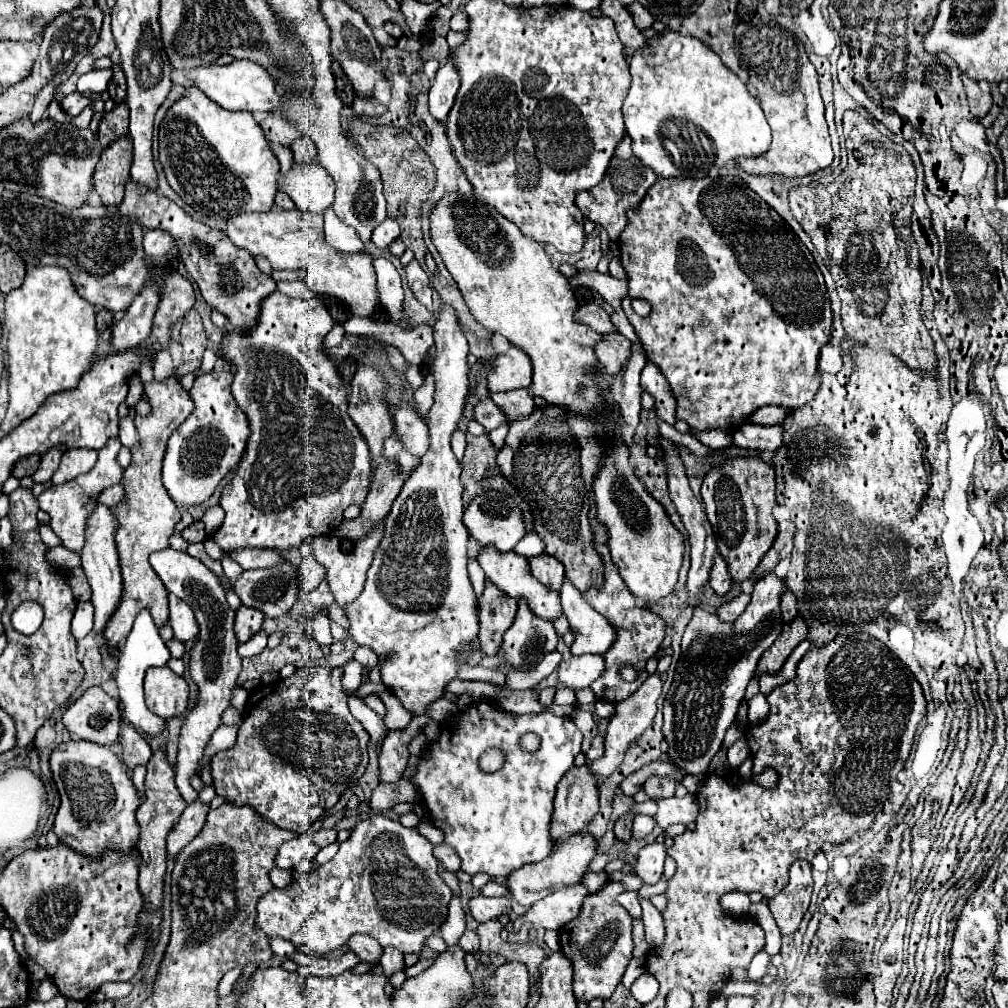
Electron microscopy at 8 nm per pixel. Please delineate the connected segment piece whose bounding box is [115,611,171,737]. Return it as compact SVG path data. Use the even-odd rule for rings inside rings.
M141 611L137 615L135 623L133 623L131 633L125 639L123 649L121 649L119 667L117 667L117 673L115 673L115 681L117 681L117 687L119 687L119 697L121 697L121 705L123 705L125 717L129 719L129 723L135 729L143 731L147 737L161 735L163 729L165 729L165 721L147 709L145 699L143 699L143 677L145 677L147 669L151 669L151 667L163 667L163 665L167 665L169 659L171 659L171 653L169 653L167 645L161 641L161 635L159 635L159 631L157 631L157 627L155 627L149 611Z

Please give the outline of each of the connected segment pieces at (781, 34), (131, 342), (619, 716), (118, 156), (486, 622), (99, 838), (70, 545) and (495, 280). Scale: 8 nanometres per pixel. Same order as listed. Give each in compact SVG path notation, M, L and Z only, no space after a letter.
M739 21L735 27L735 49L741 67L751 77L751 85L759 91L761 107L773 133L769 151L755 159L737 159L737 165L753 175L779 173L785 177L803 177L829 167L833 149L825 107L819 95L815 65L809 61L803 43L789 29L757 29L747 21Z
M151 281L145 289L135 297L131 307L125 311L125 317L115 321L111 329L111 347L115 351L129 351L131 347L139 347L149 339L153 313L159 303L159 285Z
M664 656L658 661L657 669L655 673L649 675L646 681L639 687L639 691L635 691L631 697L627 697L625 701L617 703L617 711L609 723L609 729L607 729L607 737L605 737L605 755L593 763L589 763L591 767L591 773L597 777L597 779L605 779L609 777L615 767L621 765L623 761L623 755L627 751L627 747L631 745L633 739L637 739L651 723L653 723L653 717L657 713L657 699L662 694L662 680L661 675L667 671L671 664L671 657Z
M125 135L123 139L115 139L115 143L109 143L99 157L93 183L105 205L117 205L123 199L125 183L129 179L131 151L131 139Z
M487 581L481 597L479 613L479 643L485 655L497 655L503 645L503 633L511 627L517 613L515 599L499 591L491 581Z
M71 739L53 749L49 767L61 799L53 823L53 831L59 835L61 843L91 857L99 857L105 849L127 851L137 845L139 825L135 821L135 811L141 801L115 749Z
M107 439L107 447L101 447L97 453L97 463L91 471L63 483L63 485L53 485L51 489L43 491L37 501L39 501L39 507L49 515L49 525L53 529L53 533L61 539L61 545L67 547L69 551L73 553L79 553L81 547L83 547L83 531L85 531L85 519L87 515L93 511L95 503L97 503L97 497L99 493L109 487L109 485L115 485L121 481L121 475L123 475L123 467L117 465L115 457L117 457L117 451L121 447L121 441L119 439Z
M447 193L431 209L431 241L437 247L447 271L459 285L459 291L471 311L471 315L491 333L501 333L513 345L523 349L533 363L533 395L543 397L547 403L557 403L579 415L601 415L605 399L595 387L591 371L597 367L597 357L593 353L595 343L601 339L599 333L575 321L573 313L577 309L575 295L569 287L569 279L553 269L545 249L531 237L525 237L511 221L499 215L493 207L477 201L473 195Z

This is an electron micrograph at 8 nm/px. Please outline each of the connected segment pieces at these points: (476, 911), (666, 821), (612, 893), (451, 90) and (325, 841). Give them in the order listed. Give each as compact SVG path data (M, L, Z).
M479 895L479 897L473 897L469 901L469 911L471 911L471 915L477 923L483 923L483 921L489 921L489 919L497 919L503 913L509 913L511 903L509 903L507 897Z
M693 795L682 798L673 796L665 801L657 801L657 805L659 805L659 813L655 819L663 829L667 829L671 823L689 825L697 819L697 813L699 813L699 807Z
M609 881L601 891L587 895L583 901L581 913L575 919L575 925L569 923L559 929L559 943L563 955L573 963L575 981L573 993L577 1001L589 1003L593 999L609 999L615 987L621 983L621 977L631 961L633 941L631 941L631 915L621 907L615 897L623 893L624 887L617 881Z
M447 63L439 67L431 89L429 89L429 113L433 119L443 121L455 101L455 93L459 89L459 75L457 69Z
M319 829L317 833L311 835L313 843L315 843L319 849L323 849L323 847L335 843L335 837L337 837L337 831L335 831L335 829Z

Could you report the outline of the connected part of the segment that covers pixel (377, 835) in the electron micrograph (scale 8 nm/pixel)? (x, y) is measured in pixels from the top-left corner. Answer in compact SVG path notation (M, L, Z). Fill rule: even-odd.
M369 815L367 819L359 821L355 825L355 829L351 831L349 839L339 845L337 855L327 865L319 867L317 871L313 871L309 875L299 875L297 871L293 871L293 877L295 877L295 881L293 881L291 887L287 887L287 889L271 889L267 895L263 895L263 899L259 899L259 903L257 903L257 925L269 937L281 937L281 939L287 939L287 941L291 941L295 945L307 945L311 951L315 951L319 955L329 953L329 951L333 951L337 947L343 947L353 933L365 933L365 935L369 935L369 937L377 939L381 943L381 947L387 947L389 945L389 947L395 947L395 949L399 949L403 953L421 953L421 949L425 945L425 939L429 935L433 935L443 925L443 921L447 917L447 905L449 905L449 901L453 897L451 889L443 883L443 879L437 873L437 859L433 857L433 845L423 835L419 835L417 829L403 827L399 821L393 821L393 819L385 817L385 815Z

